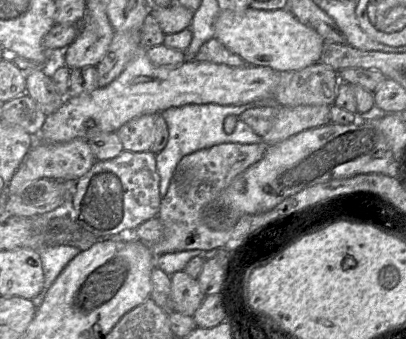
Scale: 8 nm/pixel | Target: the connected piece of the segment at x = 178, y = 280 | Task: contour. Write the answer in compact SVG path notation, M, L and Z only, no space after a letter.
M177 271L171 275L171 296L173 311L193 316L206 295L197 279L185 271Z

